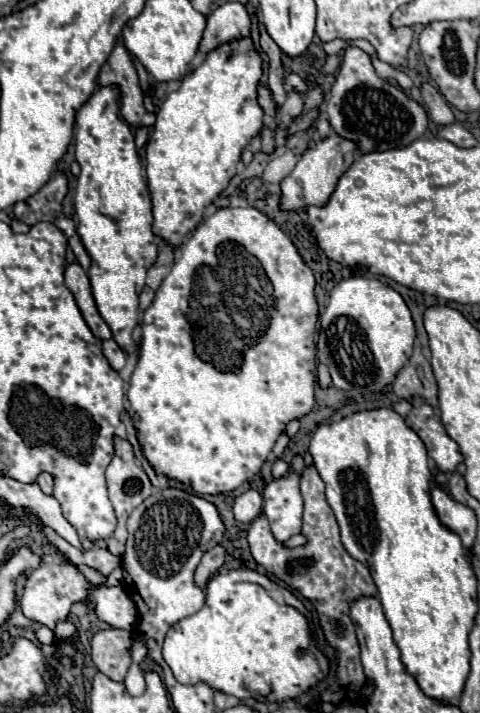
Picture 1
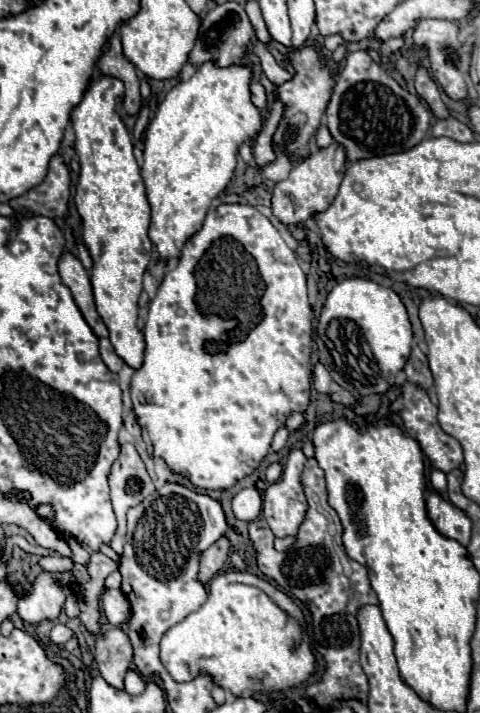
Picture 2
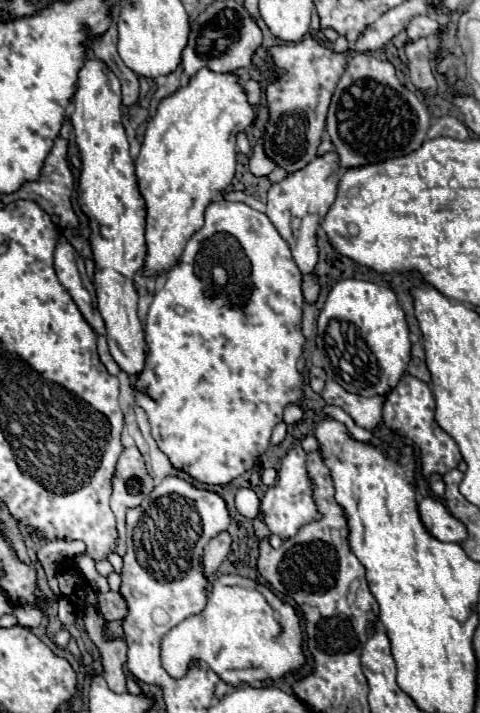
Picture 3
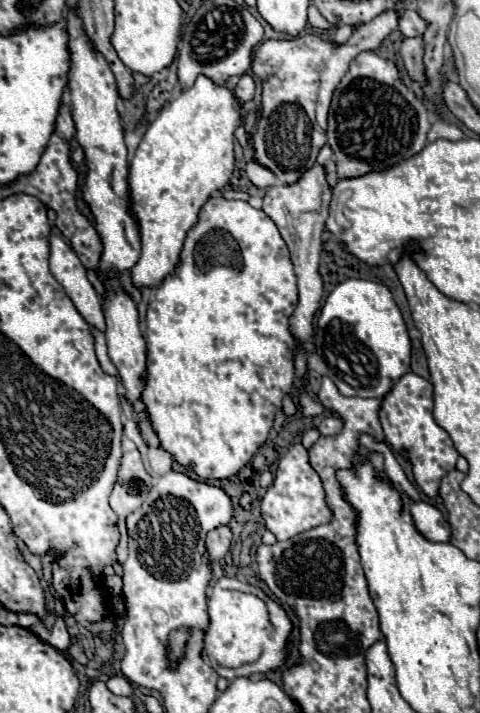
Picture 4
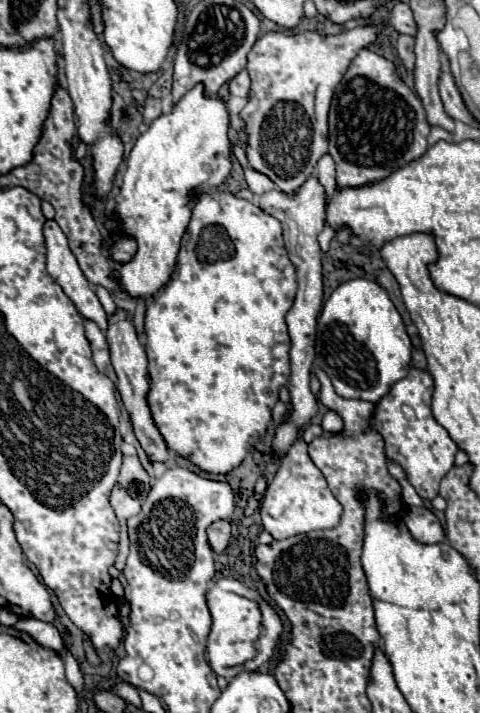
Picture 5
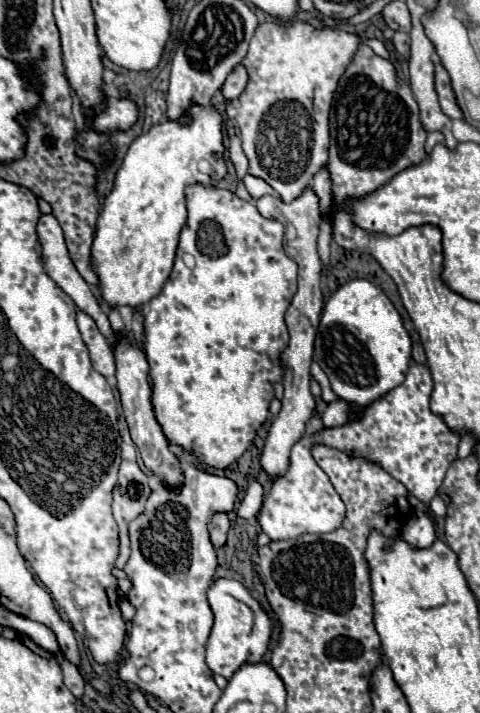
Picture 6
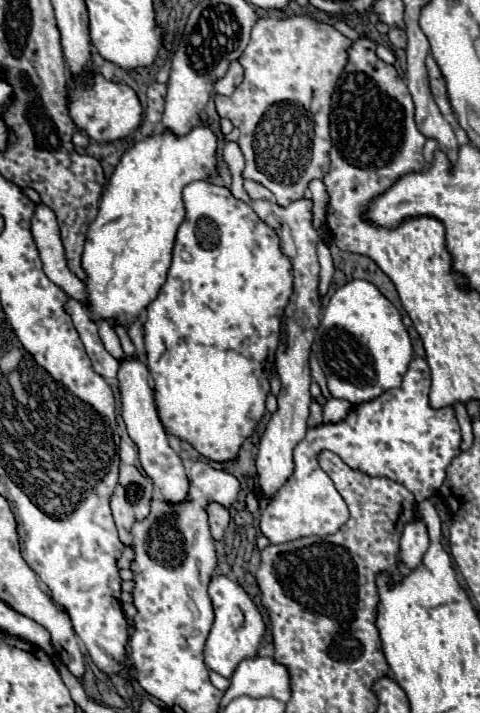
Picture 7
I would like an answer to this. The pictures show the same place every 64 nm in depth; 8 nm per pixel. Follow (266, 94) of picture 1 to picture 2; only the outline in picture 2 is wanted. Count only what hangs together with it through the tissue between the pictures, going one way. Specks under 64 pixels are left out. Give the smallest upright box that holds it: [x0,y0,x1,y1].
[250,82,266,110]

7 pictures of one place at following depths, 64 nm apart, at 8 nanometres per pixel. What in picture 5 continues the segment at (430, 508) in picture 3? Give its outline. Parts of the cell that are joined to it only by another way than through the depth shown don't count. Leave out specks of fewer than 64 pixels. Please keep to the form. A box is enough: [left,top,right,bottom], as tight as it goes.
[404,506,444,544]

